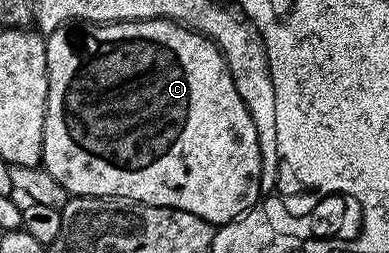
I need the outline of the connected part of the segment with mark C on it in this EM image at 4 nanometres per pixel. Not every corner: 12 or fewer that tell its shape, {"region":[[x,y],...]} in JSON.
{"region":[[59,26],[41,166],[212,224],[263,153],[211,38]]}

